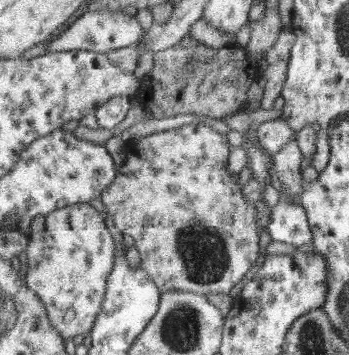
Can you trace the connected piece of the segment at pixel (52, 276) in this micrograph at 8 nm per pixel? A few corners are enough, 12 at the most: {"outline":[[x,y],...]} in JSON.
{"outline":[[89,203],[46,216],[27,284],[64,338],[85,336],[115,270]]}

